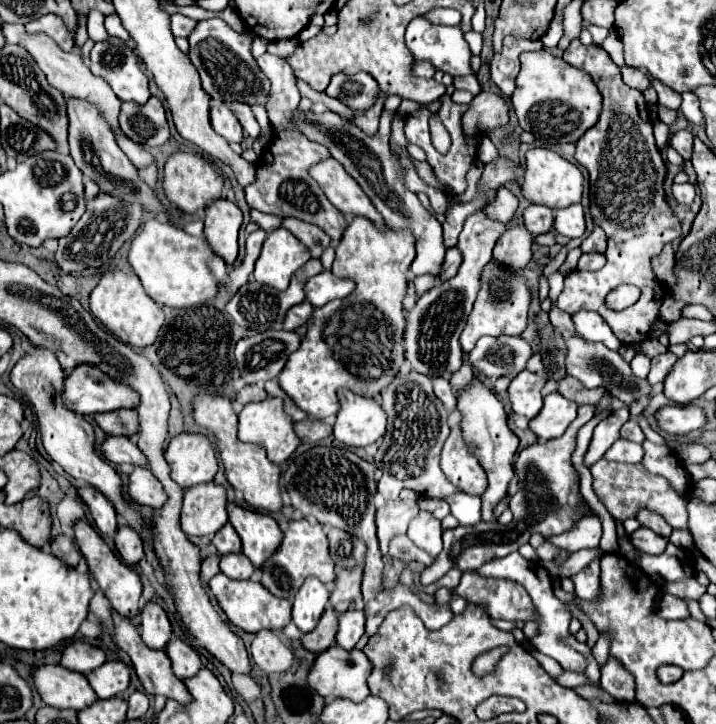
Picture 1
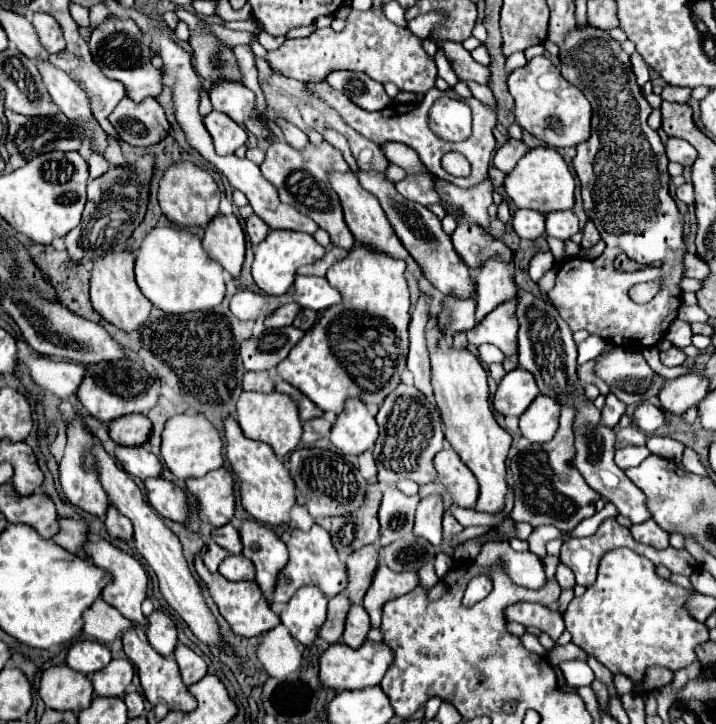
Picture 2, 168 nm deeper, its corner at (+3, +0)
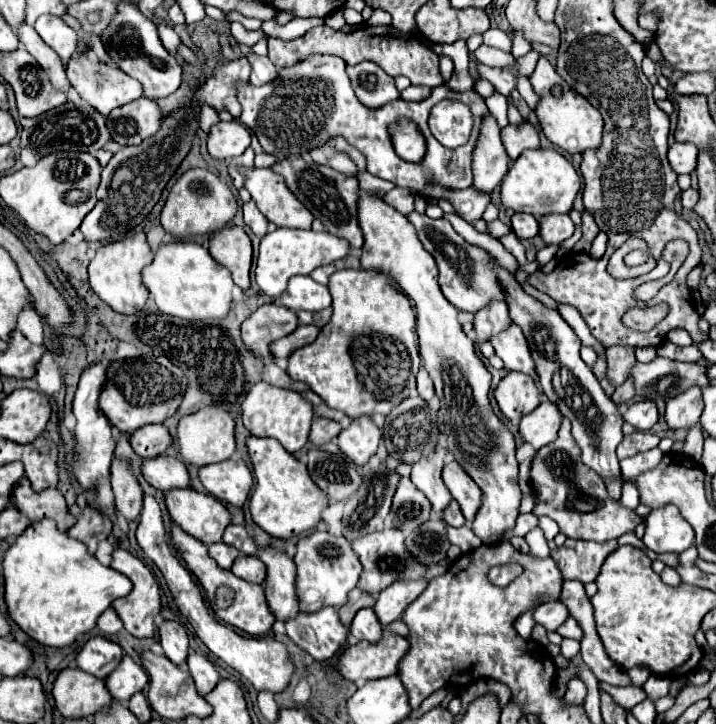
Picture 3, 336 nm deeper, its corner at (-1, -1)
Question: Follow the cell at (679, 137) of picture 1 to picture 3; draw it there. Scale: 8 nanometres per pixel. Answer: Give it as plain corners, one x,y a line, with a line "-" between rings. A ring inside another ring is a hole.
675,142
669,146
669,164
677,174
691,174
697,166
699,150
689,142

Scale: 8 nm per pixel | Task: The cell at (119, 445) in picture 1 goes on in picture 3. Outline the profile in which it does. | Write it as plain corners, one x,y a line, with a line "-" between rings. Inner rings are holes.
153,456
145,458
141,464
143,478
157,490
171,490
171,488
187,488
189,474
181,460
171,456

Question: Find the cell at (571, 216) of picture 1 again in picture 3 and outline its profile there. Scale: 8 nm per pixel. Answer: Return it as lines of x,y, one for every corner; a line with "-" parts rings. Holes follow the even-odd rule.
547,214
539,222
539,236
545,244
561,244
571,238
575,232
575,224
569,214

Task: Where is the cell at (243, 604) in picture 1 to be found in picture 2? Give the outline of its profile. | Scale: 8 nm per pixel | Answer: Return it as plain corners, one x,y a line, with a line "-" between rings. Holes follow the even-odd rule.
195,557
195,571
197,575
201,577
201,581
207,585
215,605
219,607
219,613
225,617
225,621
231,625
231,629
237,633
237,635
243,635
243,637
257,637
257,635
263,635
267,633
269,629
273,629
275,625
279,625
279,617
269,609
269,603
263,599
259,587
255,581
227,581
223,575
219,573
211,573
205,563
201,561
201,557

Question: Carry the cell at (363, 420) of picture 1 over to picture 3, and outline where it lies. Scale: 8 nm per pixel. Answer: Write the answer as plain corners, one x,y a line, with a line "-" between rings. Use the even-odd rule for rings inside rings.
359,416
349,424
349,428
339,432
339,436
337,436
339,450
351,462
363,466
377,452
381,436
383,436
383,432
373,424
373,420
369,416

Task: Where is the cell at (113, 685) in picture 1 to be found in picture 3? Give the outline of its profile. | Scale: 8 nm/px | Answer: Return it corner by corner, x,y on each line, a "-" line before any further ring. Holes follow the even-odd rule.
123,656
121,664
105,678
109,694
119,702
127,702
135,692
141,692
147,682
147,672
129,656

